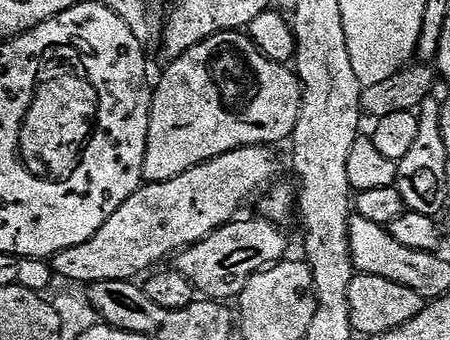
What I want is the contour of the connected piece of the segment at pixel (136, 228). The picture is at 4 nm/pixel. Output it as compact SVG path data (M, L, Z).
M265 145L233 149L216 159L204 162L203 165L192 167L184 175L176 175L176 179L143 184L123 205L112 211L108 223L104 223L104 227L100 227L100 231L96 231L96 235L92 235L88 243L76 243L76 247L68 247L52 258L55 278L62 280L63 277L66 281L75 281L78 284L75 286L88 287L92 283L105 281L129 281L137 278L137 273L145 274L161 266L165 257L173 258L179 251L187 249L189 245L204 239L220 226L235 220L239 216L238 208L254 192L257 194L277 178L274 176L278 173L278 161L272 150L273 148Z

